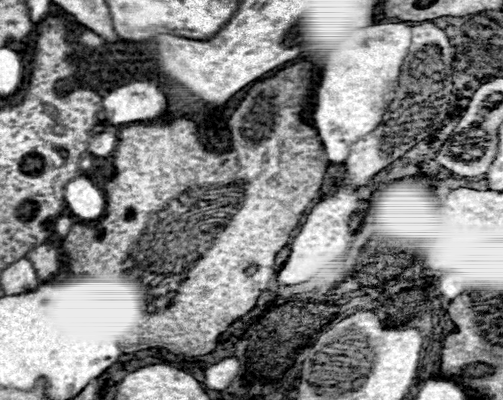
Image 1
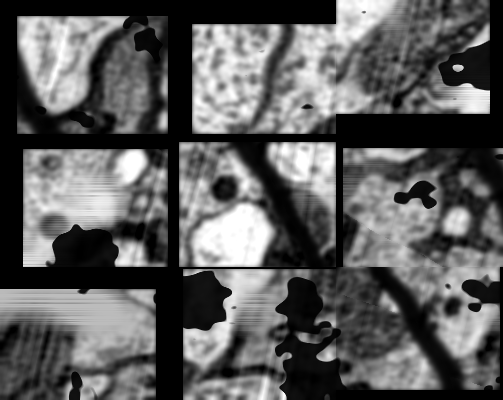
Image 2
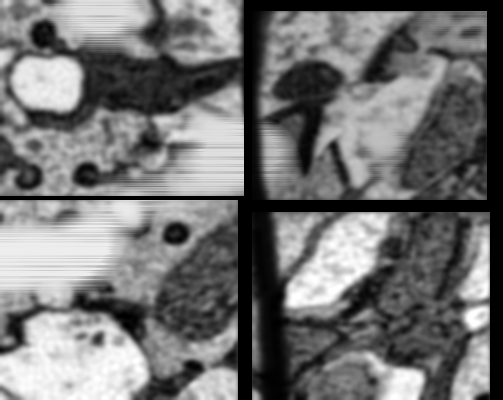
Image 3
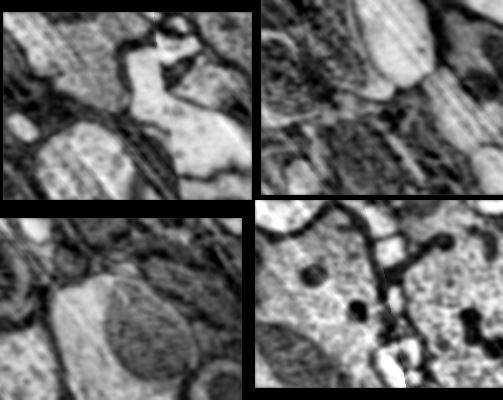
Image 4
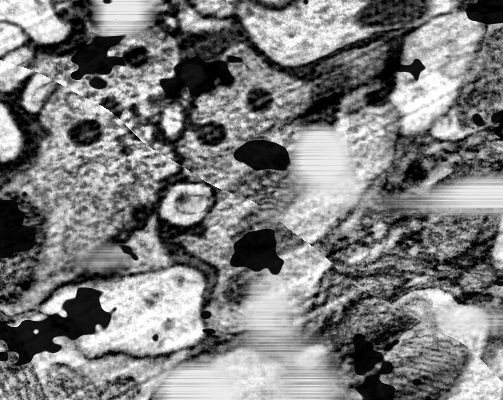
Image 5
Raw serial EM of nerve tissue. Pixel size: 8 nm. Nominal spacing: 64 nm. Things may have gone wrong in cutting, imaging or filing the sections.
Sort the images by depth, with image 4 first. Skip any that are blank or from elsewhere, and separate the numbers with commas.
4, 5, 1, 3, 2

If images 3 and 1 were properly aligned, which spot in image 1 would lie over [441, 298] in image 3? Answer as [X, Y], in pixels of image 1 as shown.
[416, 270]

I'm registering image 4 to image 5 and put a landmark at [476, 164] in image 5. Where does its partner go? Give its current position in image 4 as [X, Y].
[349, 131]

